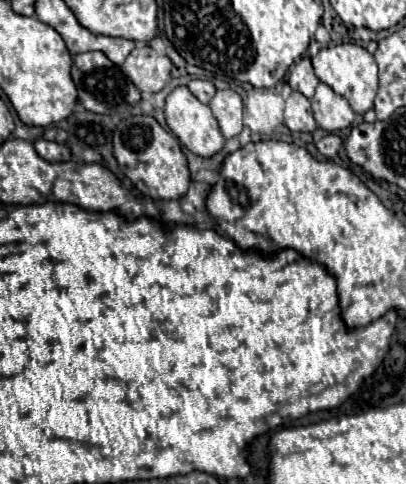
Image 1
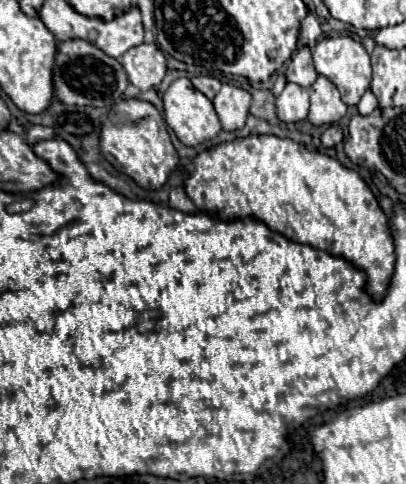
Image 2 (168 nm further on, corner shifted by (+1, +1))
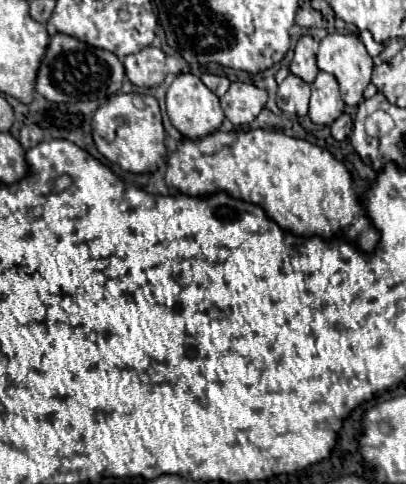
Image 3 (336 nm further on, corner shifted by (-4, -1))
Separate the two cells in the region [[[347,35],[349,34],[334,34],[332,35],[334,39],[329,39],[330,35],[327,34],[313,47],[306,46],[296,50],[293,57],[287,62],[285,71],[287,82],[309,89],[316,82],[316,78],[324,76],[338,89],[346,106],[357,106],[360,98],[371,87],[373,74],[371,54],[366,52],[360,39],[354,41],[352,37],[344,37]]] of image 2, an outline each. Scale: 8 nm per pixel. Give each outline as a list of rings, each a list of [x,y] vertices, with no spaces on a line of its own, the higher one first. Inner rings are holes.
[[[334,34],[334,39],[329,39],[330,35],[319,40],[311,47],[313,63],[319,76],[324,76],[330,80],[340,92],[342,101],[346,106],[357,106],[360,98],[371,87],[372,82],[372,67],[371,54],[366,52],[362,41],[354,41],[352,37],[344,37],[349,34]]]
[[[310,47],[300,48],[300,50],[293,53],[293,57],[287,62],[285,77],[287,82],[296,83],[296,85],[306,89],[314,85],[319,73],[314,67]]]

